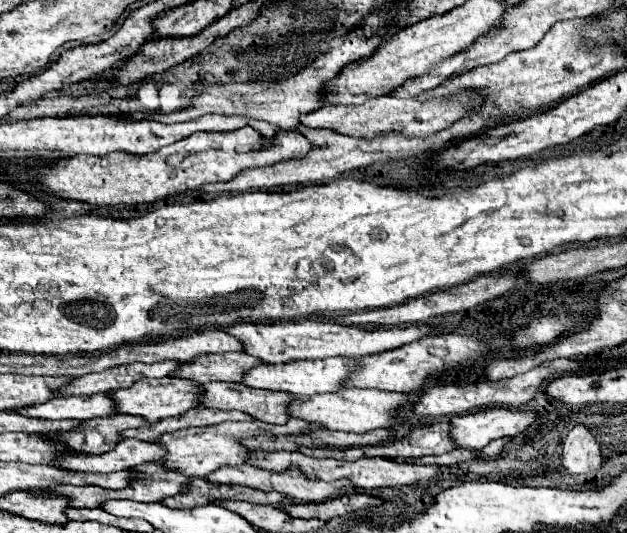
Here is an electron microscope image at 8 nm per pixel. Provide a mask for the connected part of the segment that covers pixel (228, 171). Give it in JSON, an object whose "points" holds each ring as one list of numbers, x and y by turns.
{"points":[[243,126,233,132,199,132,183,138,167,148,155,150,151,154,129,154,129,152,111,152,105,156,73,156,63,158,57,164,43,168,39,174,39,182,43,182,43,190,69,200,83,200,93,206,115,206,115,204,139,204,139,202,157,202,169,196,183,196,195,190,201,190,205,184,229,182,239,172,249,168,273,166,283,160,295,160,309,154,313,144,297,130,279,130,273,138,263,138,255,128]]}

